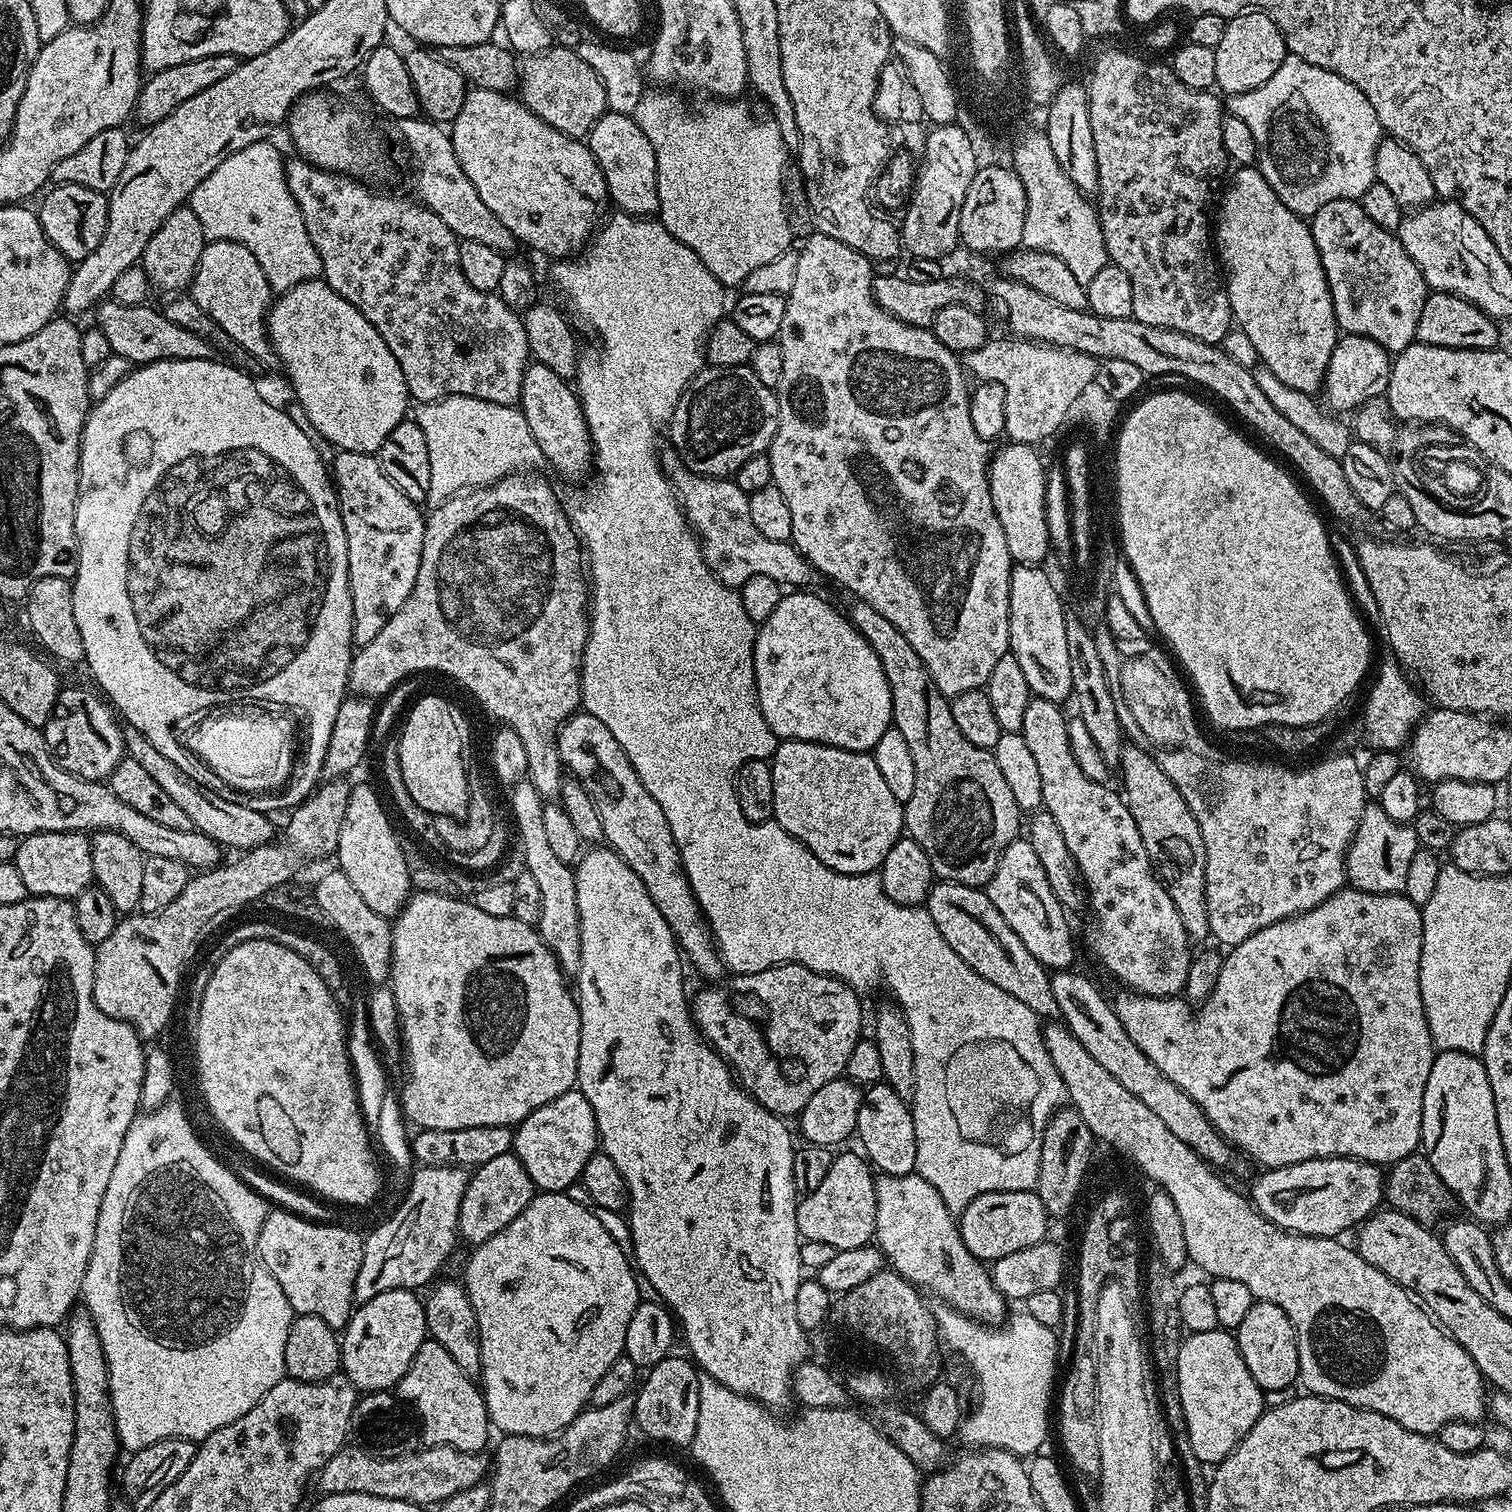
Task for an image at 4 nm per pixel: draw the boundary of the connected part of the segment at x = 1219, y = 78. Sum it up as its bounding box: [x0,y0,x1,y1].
[1215,10,1289,96]

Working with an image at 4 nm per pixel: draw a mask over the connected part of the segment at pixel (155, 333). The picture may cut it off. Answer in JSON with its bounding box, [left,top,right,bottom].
[95,298,217,366]

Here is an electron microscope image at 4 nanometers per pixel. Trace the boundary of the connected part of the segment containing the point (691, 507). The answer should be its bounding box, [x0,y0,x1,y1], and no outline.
[662,450,817,590]

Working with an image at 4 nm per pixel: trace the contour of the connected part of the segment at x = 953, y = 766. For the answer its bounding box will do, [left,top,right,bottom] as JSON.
[846,599,1022,885]

